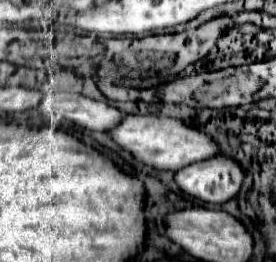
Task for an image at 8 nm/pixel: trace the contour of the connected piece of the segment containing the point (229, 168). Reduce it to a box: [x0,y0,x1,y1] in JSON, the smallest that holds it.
[174,156,242,204]

